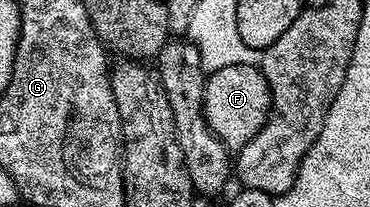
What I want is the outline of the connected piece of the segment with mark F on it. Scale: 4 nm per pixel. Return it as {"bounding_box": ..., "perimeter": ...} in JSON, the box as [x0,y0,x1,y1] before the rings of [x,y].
{"bounding_box":[205,65,273,149],"perimeter":[[[232,65],[208,74],[205,82],[205,118],[226,149],[247,147],[264,127],[272,112],[273,90],[257,65]]]}

